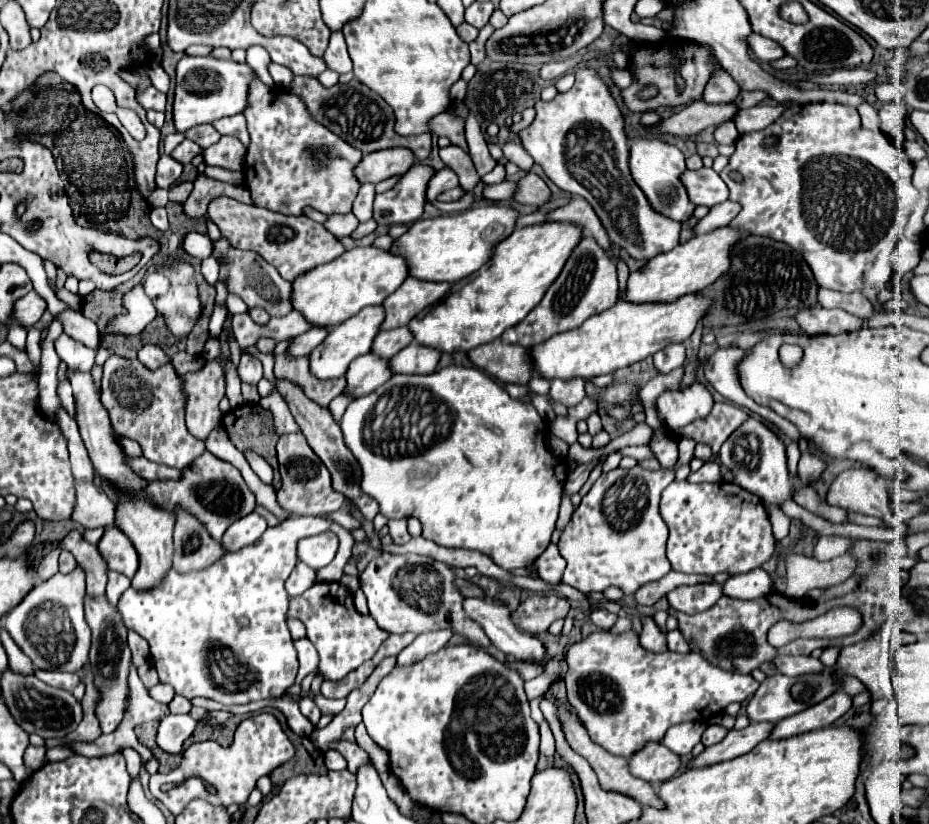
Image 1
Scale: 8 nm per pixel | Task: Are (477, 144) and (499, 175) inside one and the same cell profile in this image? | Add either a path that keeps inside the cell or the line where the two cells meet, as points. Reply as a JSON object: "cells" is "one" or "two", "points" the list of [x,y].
{"cells":"two","points":[[480,177],[483,177],[483,175],[490,173],[499,163]]}

